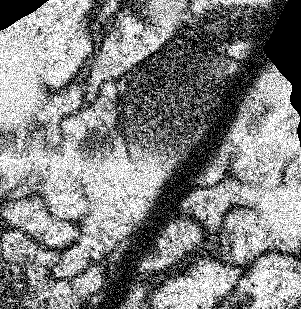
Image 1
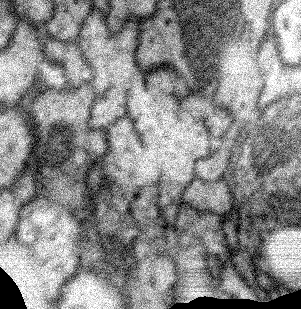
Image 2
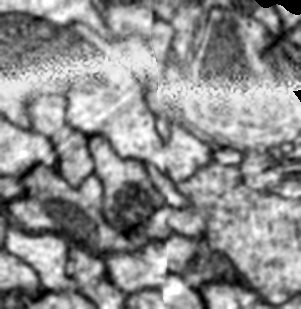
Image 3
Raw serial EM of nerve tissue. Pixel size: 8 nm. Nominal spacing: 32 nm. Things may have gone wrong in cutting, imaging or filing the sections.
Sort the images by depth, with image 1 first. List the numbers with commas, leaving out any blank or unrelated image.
1, 2, 3

